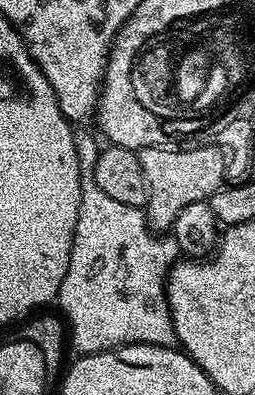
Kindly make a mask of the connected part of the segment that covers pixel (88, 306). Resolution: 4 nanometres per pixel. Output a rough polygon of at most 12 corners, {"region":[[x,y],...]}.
{"region":[[82,177],[56,297],[81,355],[177,343],[165,279],[181,250]]}

